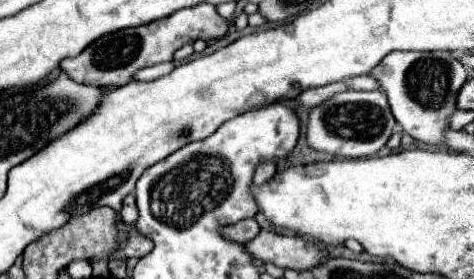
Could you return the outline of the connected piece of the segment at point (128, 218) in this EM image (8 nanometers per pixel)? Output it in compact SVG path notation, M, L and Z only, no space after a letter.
M129 194L125 200L123 200L123 210L121 210L121 216L123 216L123 222L125 224L133 224L137 220L137 206L135 206L135 196Z

